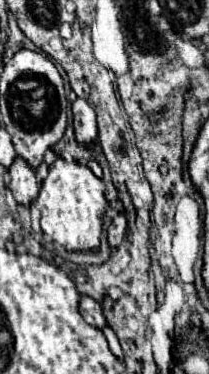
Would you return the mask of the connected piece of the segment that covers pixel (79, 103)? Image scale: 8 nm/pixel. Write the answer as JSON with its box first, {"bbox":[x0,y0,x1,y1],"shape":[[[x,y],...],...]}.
{"bbox":[71,99,97,145],"shape":[[[77,99],[71,105],[73,111],[73,131],[79,145],[93,145],[97,141],[97,121],[95,111],[85,99]]]}

